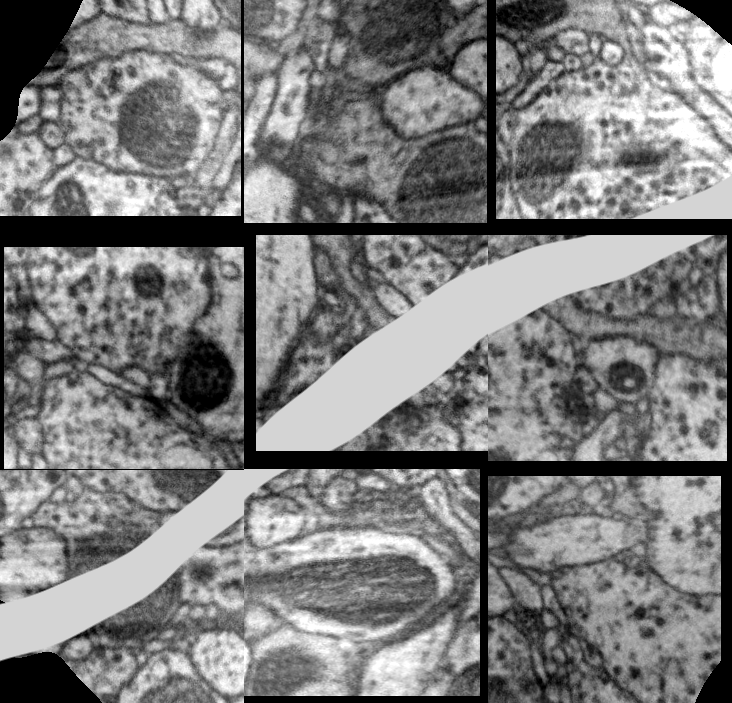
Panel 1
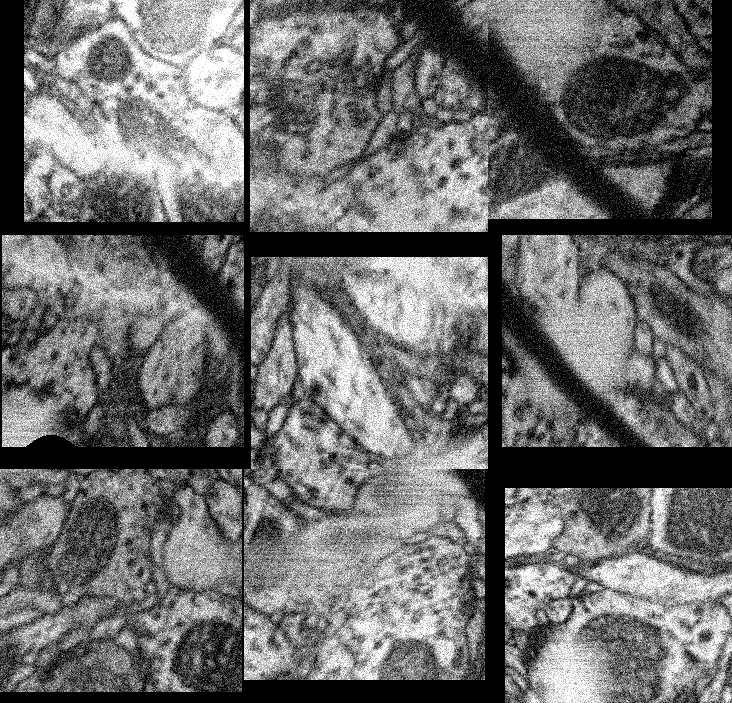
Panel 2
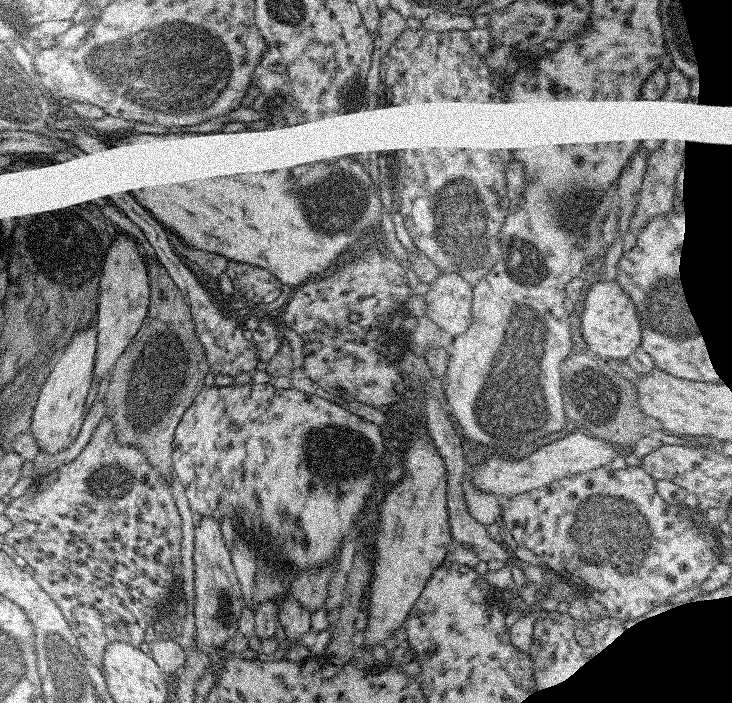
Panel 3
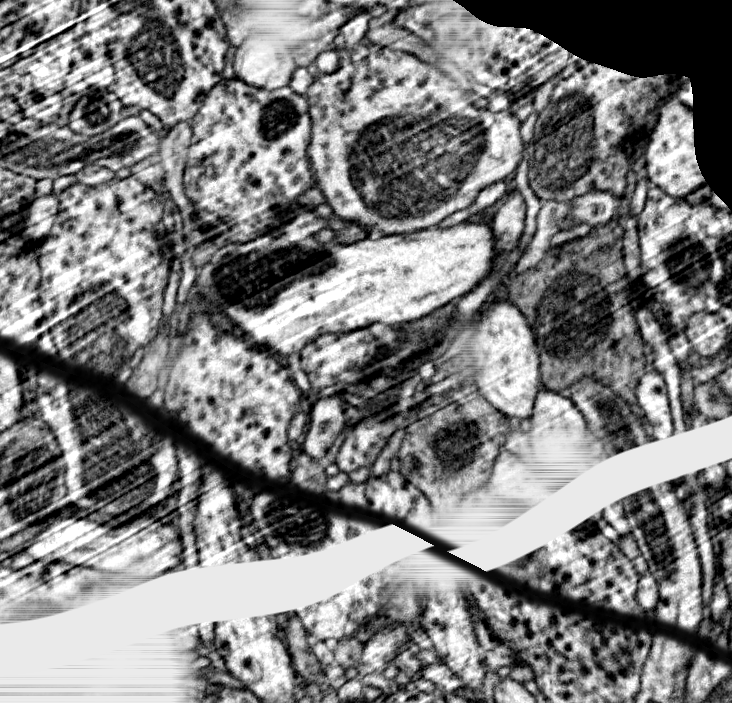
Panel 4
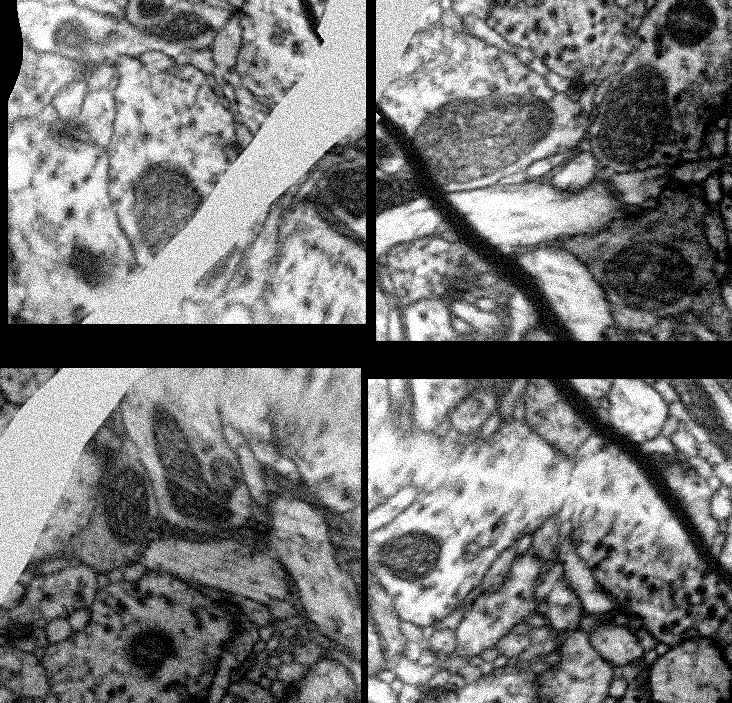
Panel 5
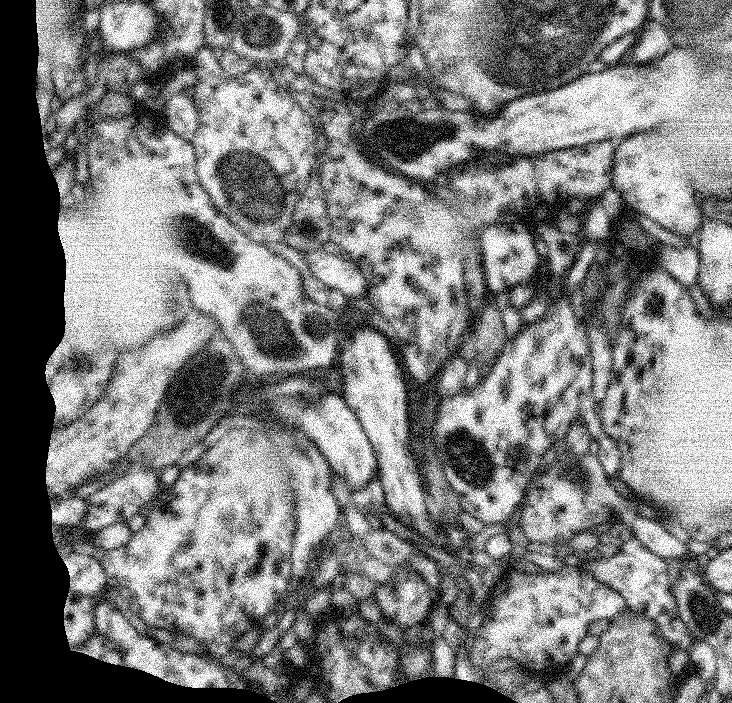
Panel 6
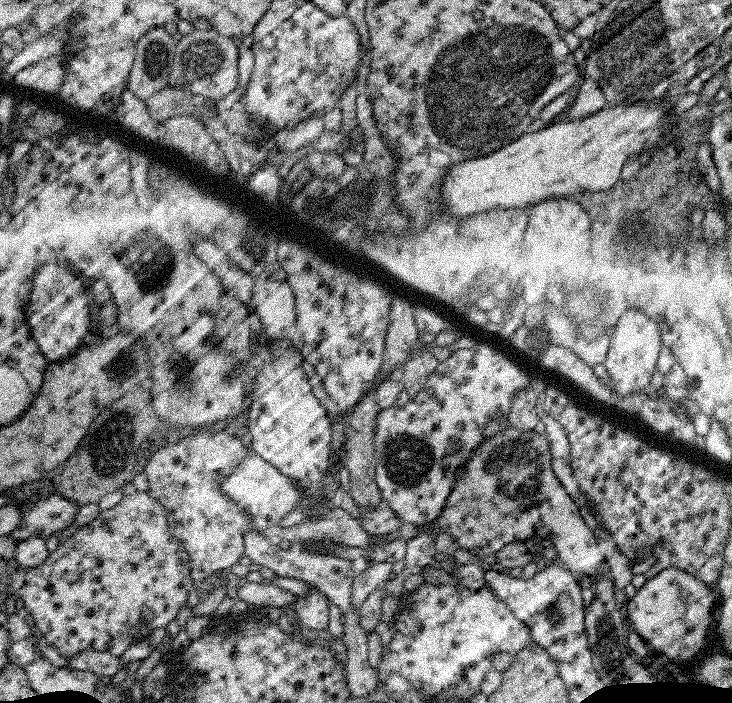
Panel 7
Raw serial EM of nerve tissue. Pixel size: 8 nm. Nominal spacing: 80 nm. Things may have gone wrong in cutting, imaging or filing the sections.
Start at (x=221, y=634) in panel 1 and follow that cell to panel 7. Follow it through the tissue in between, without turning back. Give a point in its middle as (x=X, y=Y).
(x=57, y=311)

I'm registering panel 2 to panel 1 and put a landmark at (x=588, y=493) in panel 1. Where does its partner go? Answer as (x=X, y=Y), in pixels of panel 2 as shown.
(x=423, y=391)

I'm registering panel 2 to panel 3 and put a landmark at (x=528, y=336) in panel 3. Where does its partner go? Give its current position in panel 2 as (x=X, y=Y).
(x=143, y=129)

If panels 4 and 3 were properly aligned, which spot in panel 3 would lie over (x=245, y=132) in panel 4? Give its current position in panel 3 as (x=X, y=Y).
(x=312, y=12)

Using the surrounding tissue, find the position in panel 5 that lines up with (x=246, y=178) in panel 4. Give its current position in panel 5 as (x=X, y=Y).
(x=295, y=70)

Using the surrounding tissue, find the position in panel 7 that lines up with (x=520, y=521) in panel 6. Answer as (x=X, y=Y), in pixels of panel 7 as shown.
(x=446, y=519)

